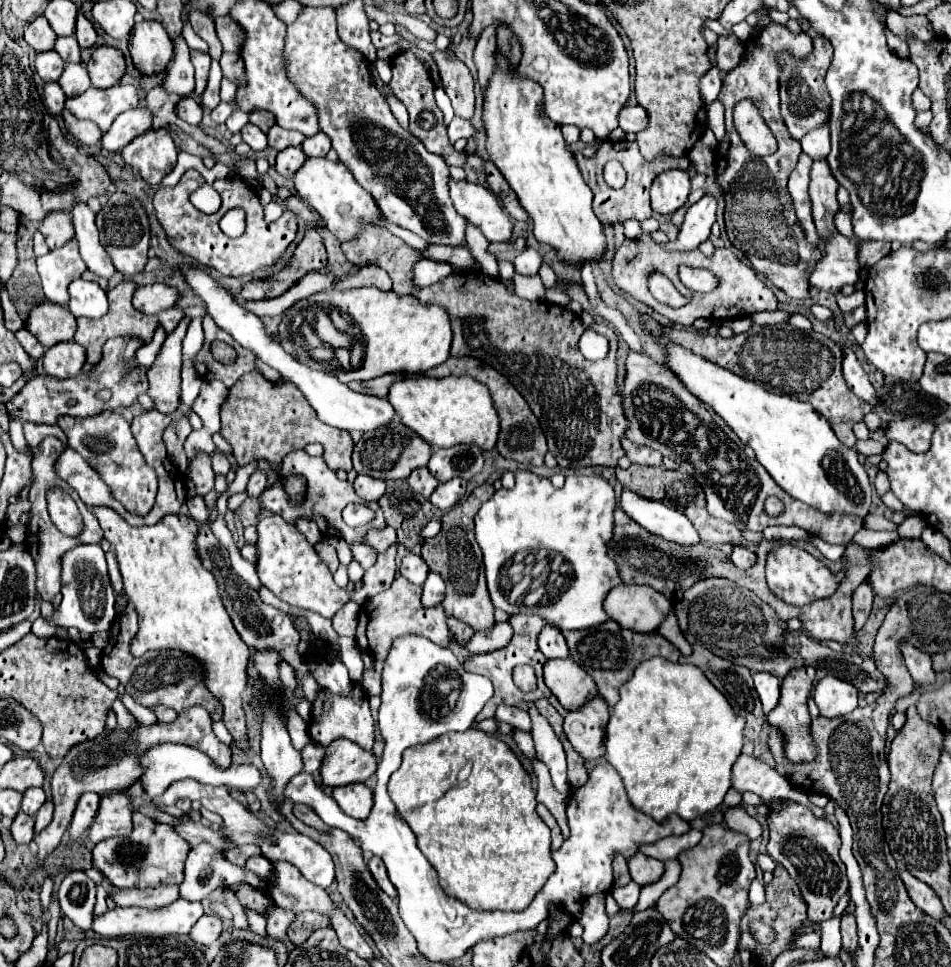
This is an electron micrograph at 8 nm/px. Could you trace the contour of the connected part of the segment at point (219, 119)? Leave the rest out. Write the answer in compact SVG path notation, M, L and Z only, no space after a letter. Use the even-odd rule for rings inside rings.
M219 102L217 104L217 108L213 108L211 110L211 118L213 118L213 122L217 122L217 124L223 124L229 116L231 116L231 104L227 104L227 102Z

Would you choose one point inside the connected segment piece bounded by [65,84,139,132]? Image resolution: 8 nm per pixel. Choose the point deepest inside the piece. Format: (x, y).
(100, 106)

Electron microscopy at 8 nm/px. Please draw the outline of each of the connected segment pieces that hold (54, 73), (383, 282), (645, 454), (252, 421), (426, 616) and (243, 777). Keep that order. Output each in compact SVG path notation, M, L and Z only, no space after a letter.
M55 50L41 52L35 56L35 70L41 76L41 80L57 82L61 72L65 70L65 62L61 60L61 56Z
M363 268L355 274L349 274L343 284L337 284L337 290L347 290L347 288L363 288L363 286L375 286L379 290L389 292L391 290L391 278L385 270L381 268Z
M621 436L621 446L625 450L625 456L635 462L635 464L643 464L643 466L655 466L655 468L661 468L663 462L661 462L661 454L659 452L653 452L651 448L641 448L641 446L635 446L633 442L625 440L625 436Z
M249 372L237 380L229 390L227 400L221 406L221 434L231 444L233 456L239 466L245 466L255 460L269 462L275 470L281 468L283 458L291 450L301 450L309 442L319 442L325 448L325 464L331 470L351 470L351 452L353 440L349 432L339 428L329 428L307 404L297 386L289 380L269 382L257 372Z
M397 576L387 590L369 598L359 610L355 640L357 640L357 648L365 662L365 670L363 670L361 680L357 680L357 682L369 696L381 694L381 670L383 670L383 662L385 662L385 656L387 656L393 640L399 636L409 636L409 634L425 636L431 642L435 642L437 646L445 646L445 648L449 648L451 644L459 644L447 628L445 610L441 606L425 608L421 604L421 586L411 584L403 576Z
M173 742L149 746L139 756L139 766L143 768L139 782L149 796L161 794L173 780L181 780L181 778L193 778L193 780L201 780L203 784L215 784L215 786L235 786L241 790L255 788L261 782L261 774L255 766L231 766L229 770L221 770L213 764L213 760L209 760L209 756L205 752L185 746L185 744L173 744Z

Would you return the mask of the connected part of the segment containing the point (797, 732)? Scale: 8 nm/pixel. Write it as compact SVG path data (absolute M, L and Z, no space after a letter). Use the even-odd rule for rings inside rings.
M809 666L793 670L791 674L787 674L781 682L779 704L767 716L769 724L775 726L781 732L781 736L783 736L783 754L793 764L805 764L805 762L815 760L815 756L817 756L817 746L815 746L815 740L811 736L811 716L807 712L807 700L809 700L811 690L803 690L803 686L811 688L813 680L815 680L815 670L809 668Z

